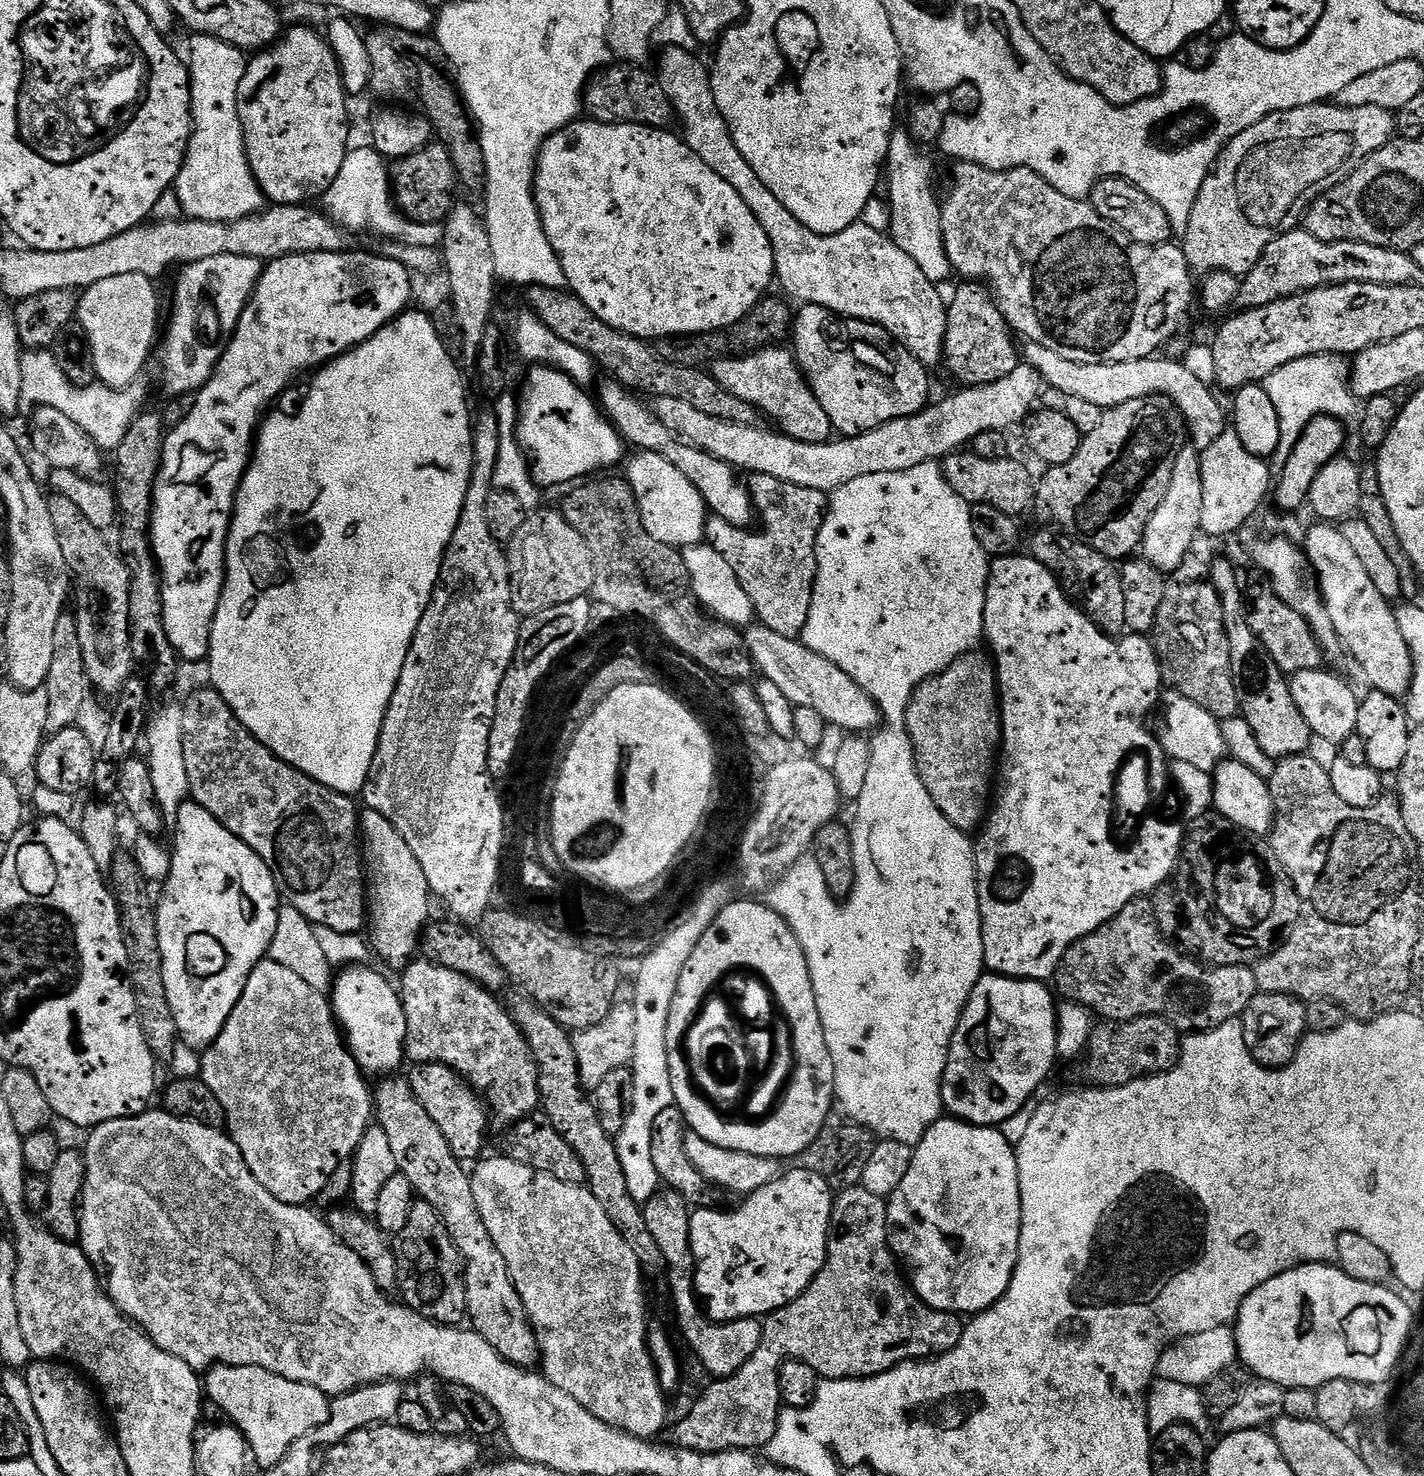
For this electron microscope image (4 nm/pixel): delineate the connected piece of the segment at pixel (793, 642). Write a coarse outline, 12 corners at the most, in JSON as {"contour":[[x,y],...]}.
{"contour":[[759,622],[743,638],[759,675],[845,734],[882,713],[821,652]]}

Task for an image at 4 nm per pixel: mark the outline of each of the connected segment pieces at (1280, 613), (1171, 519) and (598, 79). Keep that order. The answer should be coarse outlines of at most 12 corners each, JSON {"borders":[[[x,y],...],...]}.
{"borders":[[[1271,583],[1243,589],[1248,625],[1285,674],[1324,668],[1314,630]],[[1186,446],[1143,559],[1170,574],[1201,535],[1201,453]],[[616,62],[585,87],[599,124],[667,129],[672,103],[659,79]]]}

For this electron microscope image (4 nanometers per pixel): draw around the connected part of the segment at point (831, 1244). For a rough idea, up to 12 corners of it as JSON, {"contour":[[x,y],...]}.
{"contour":[[843,1189],[828,1257],[758,1350],[671,1429],[767,1449],[780,1368],[867,1380],[960,1345],[888,1244],[885,1197]]}

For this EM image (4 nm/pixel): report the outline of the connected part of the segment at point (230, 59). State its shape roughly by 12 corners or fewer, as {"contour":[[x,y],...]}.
{"contour":[[200,36],[216,70],[193,87],[174,196],[229,224],[265,207],[244,145],[245,53]]}

